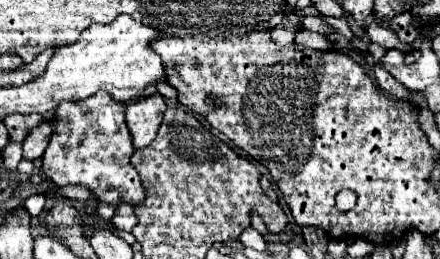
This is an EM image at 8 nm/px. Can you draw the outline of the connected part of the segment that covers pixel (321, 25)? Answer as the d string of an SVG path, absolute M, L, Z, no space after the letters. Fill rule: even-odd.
M303 16L301 24L303 24L303 28L307 28L311 32L321 32L321 34L329 34L331 32L331 26L327 26L319 16Z

